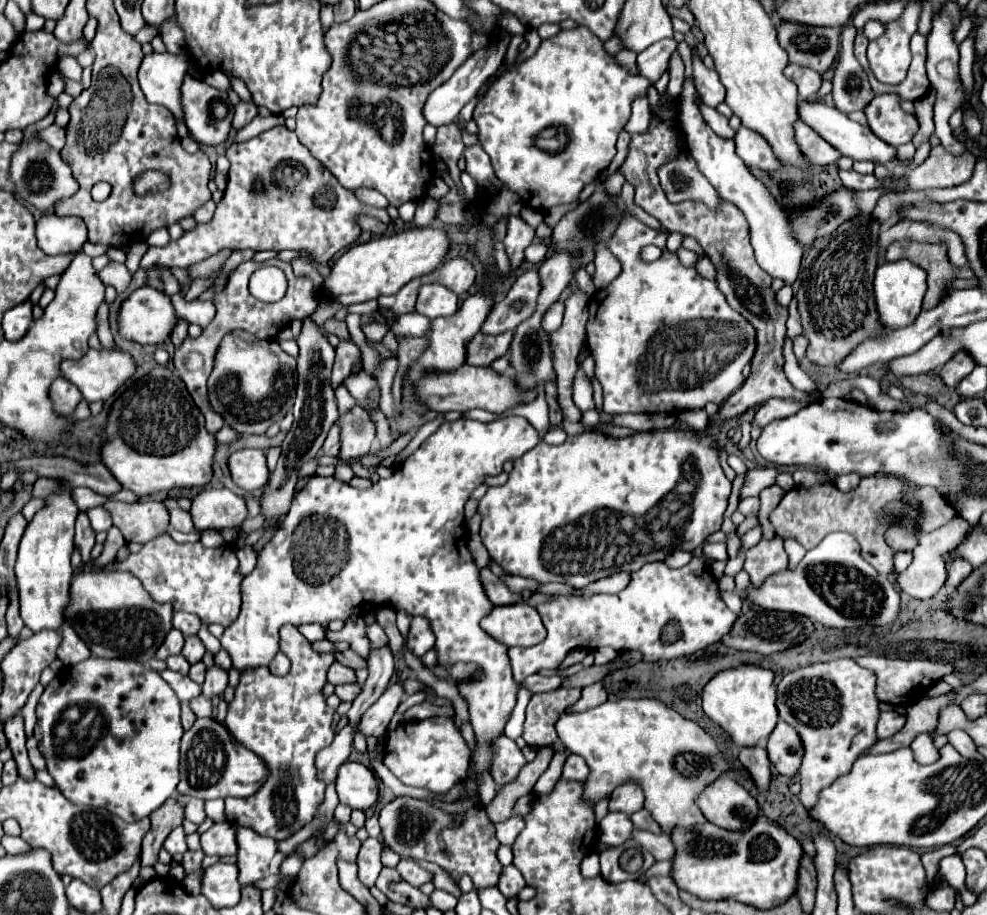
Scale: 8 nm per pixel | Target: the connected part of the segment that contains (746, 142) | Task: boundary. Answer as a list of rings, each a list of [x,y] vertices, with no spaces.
[[[740,126],[736,130],[736,154],[752,168],[760,168],[760,170],[778,170],[782,166],[782,162],[776,158],[776,154],[772,152],[770,144],[754,130],[748,130],[746,126]]]

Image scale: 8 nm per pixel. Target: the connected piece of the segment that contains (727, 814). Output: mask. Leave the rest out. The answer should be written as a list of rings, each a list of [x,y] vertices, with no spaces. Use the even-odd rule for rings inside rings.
[[[722,776],[722,780],[716,780],[716,784],[710,784],[700,800],[700,810],[702,814],[716,826],[724,830],[748,830],[752,816],[760,814],[760,808],[756,800],[730,776]],[[736,808],[748,808],[748,818],[746,822],[734,818]]]

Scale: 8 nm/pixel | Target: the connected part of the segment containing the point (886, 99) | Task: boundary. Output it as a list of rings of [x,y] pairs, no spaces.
[[[878,94],[864,108],[870,130],[880,136],[886,144],[900,146],[912,140],[918,132],[918,120],[914,114],[908,114],[900,108],[902,98],[896,94]]]

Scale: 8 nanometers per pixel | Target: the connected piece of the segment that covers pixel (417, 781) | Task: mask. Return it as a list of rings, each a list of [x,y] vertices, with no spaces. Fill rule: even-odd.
[[[428,718],[420,722],[404,722],[394,732],[388,732],[384,746],[384,764],[390,772],[408,786],[428,788],[432,792],[448,792],[454,784],[466,778],[470,750],[448,718]]]

